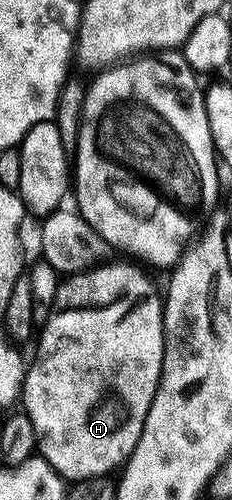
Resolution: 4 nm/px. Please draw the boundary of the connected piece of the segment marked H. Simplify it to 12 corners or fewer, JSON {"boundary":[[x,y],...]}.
{"boundary":[[131,261],[60,282],[21,384],[38,454],[114,472],[163,368]]}

